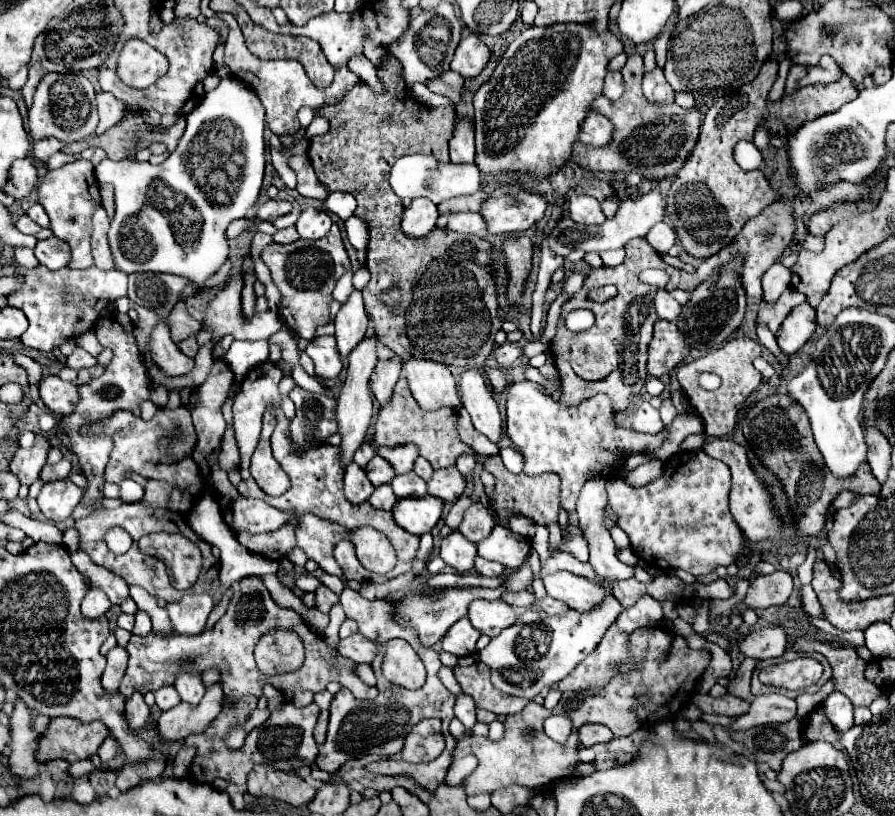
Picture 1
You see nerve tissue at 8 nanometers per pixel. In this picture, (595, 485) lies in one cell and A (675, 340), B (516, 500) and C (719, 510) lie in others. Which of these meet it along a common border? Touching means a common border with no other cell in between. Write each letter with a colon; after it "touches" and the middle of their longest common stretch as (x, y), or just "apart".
A: apart
B: apart
C: touches (607, 495)

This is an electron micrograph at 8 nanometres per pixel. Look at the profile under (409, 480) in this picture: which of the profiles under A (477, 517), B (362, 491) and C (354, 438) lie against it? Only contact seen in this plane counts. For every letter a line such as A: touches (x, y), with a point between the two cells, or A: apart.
A: apart
B: apart
C: apart

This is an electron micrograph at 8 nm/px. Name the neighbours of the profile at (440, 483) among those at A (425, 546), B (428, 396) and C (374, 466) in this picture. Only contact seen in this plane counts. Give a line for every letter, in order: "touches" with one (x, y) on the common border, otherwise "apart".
A: apart
B: apart
C: apart

